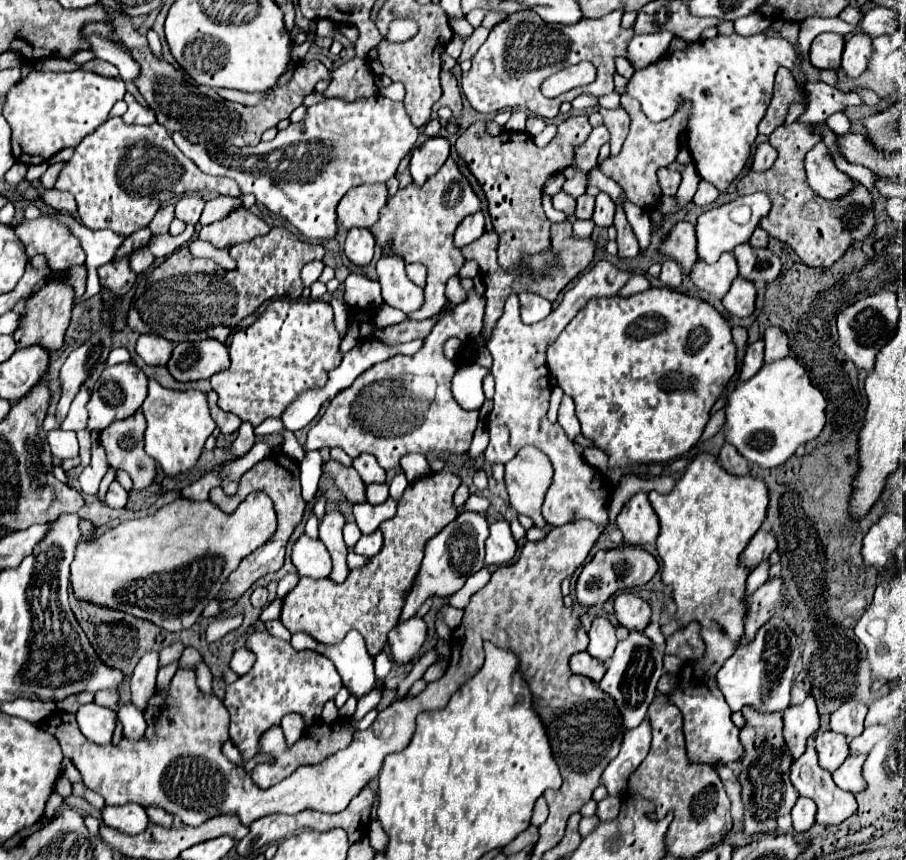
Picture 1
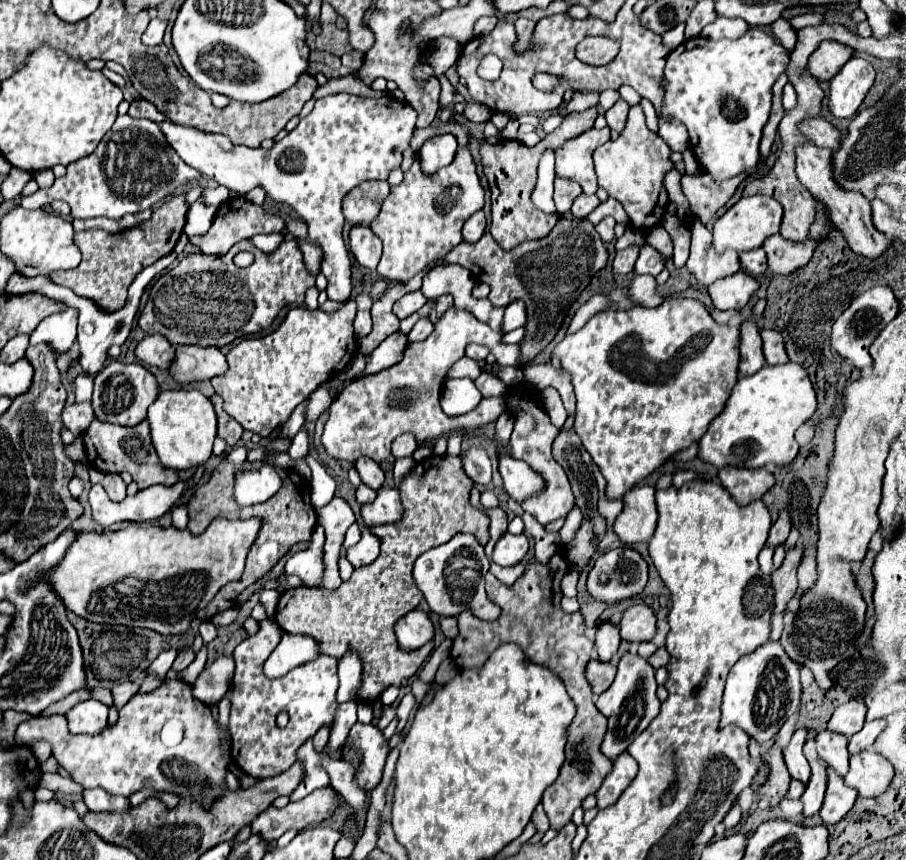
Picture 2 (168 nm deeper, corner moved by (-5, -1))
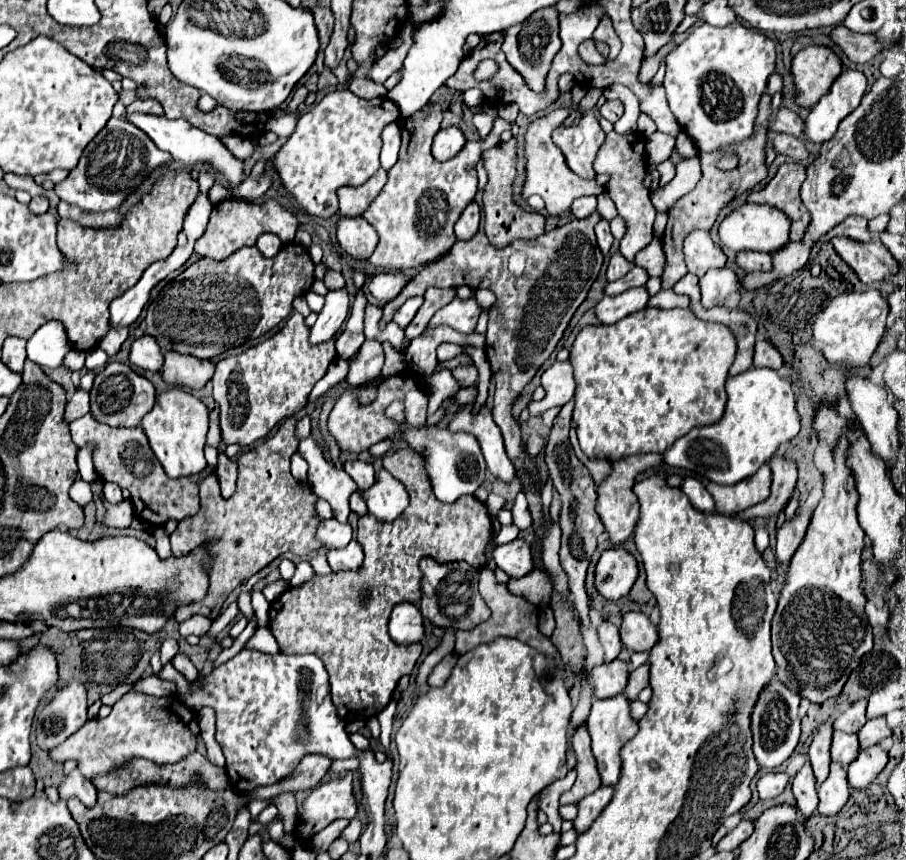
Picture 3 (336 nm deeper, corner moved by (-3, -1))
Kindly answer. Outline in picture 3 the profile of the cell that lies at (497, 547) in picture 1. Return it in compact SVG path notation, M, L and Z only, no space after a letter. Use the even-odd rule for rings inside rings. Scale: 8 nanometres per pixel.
M516 538L504 546L496 546L494 562L510 578L522 578L534 570L532 548L522 538Z

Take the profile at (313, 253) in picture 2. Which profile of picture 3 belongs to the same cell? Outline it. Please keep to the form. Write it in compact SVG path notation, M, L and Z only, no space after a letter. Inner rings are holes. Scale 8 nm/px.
M264 233L258 237L256 246L262 252L262 256L274 256L280 250L280 240L272 233Z

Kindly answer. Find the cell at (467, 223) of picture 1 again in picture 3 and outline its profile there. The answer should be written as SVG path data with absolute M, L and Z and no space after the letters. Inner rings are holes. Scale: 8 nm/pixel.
M470 202L456 222L456 238L458 240L472 238L478 232L478 222L480 222L480 208L476 202Z

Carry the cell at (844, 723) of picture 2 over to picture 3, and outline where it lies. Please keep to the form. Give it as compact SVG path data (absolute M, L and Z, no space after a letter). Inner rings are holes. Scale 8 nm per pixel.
M858 700L854 702L836 722L834 722L834 728L836 730L842 730L842 732L858 732L860 726L864 726L866 722L866 700Z

